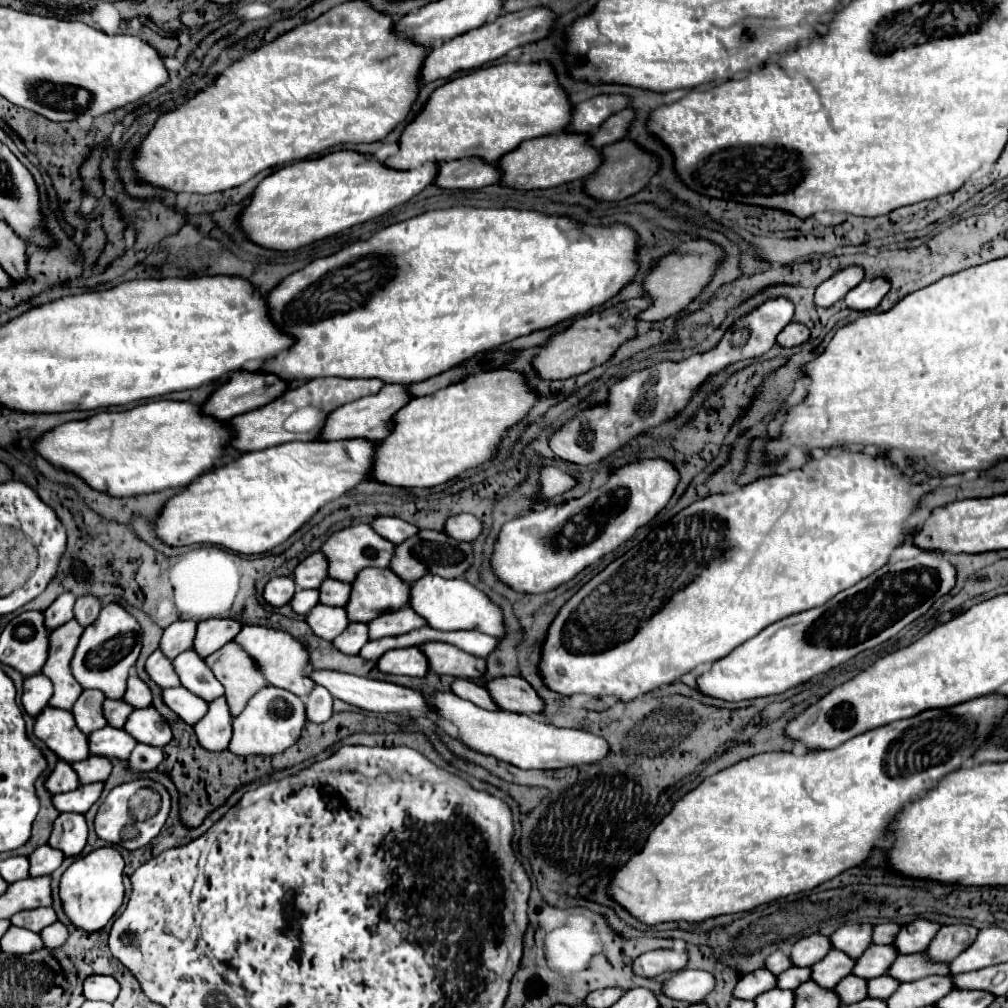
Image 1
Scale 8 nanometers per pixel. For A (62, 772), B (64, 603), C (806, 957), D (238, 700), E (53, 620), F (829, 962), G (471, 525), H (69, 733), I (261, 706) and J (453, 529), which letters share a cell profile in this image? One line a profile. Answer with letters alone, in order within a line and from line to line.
A
B E
C
D
F
G J
H
I

